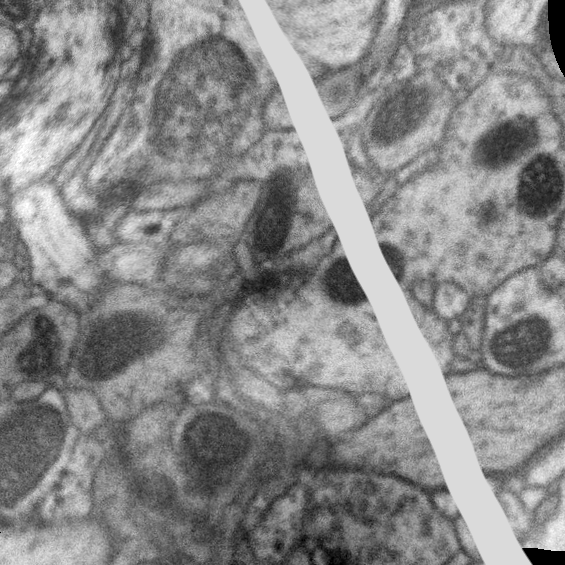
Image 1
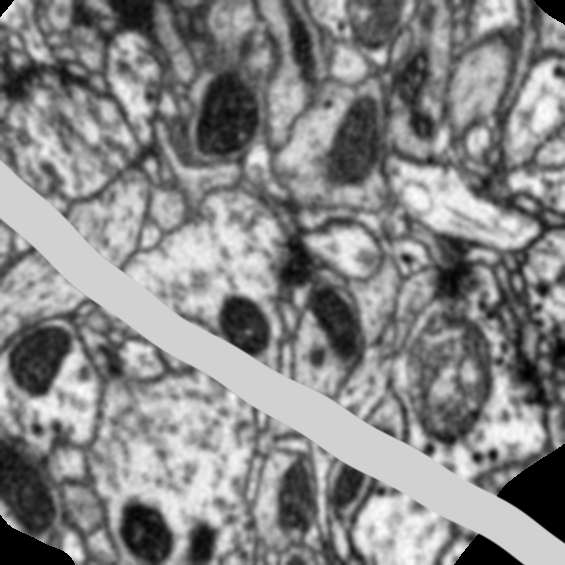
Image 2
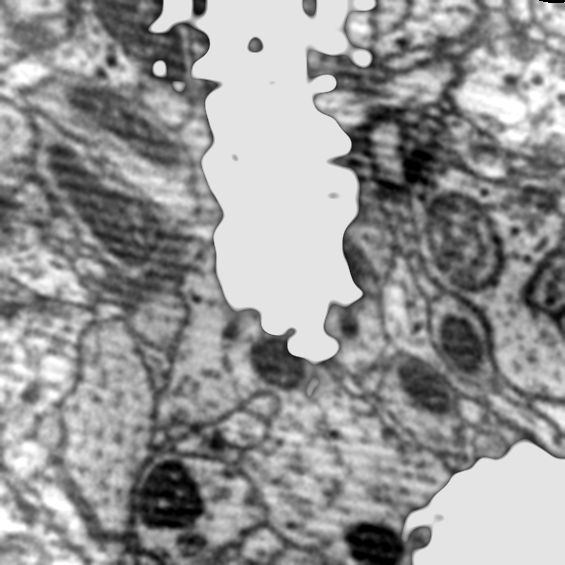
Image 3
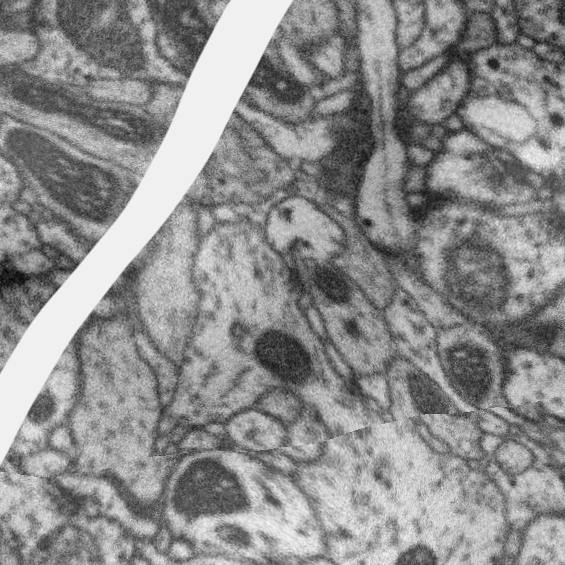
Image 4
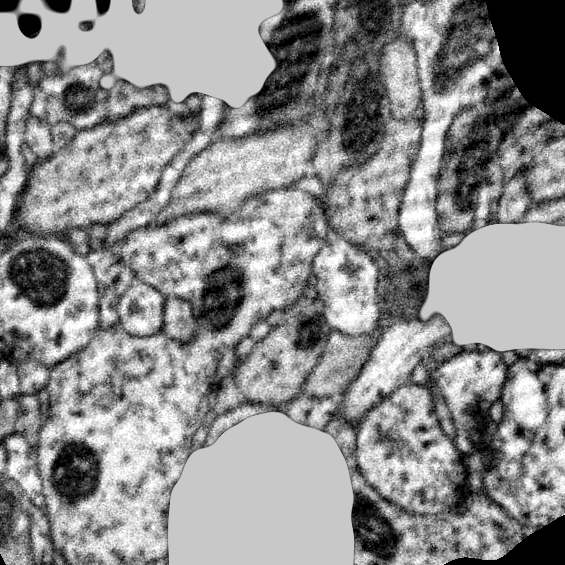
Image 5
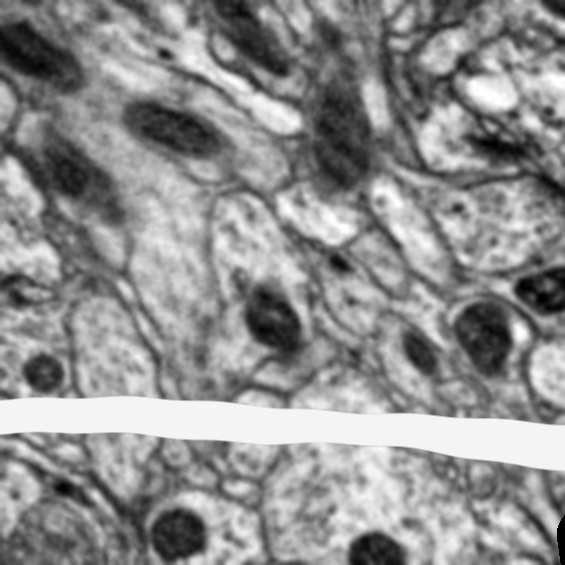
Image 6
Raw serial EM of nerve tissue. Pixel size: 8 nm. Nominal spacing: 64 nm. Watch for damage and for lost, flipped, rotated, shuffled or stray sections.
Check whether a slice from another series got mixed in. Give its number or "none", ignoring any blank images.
none

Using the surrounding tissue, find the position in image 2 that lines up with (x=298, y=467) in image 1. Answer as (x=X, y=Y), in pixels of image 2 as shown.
(x=158, y=147)

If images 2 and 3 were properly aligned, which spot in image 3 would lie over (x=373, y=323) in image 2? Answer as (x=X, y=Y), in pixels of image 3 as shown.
(x=377, y=250)

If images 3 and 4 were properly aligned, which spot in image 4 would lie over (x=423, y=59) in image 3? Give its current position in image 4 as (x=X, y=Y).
(x=435, y=73)

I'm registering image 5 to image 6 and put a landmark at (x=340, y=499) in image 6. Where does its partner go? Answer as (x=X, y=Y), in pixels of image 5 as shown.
(x=115, y=412)

